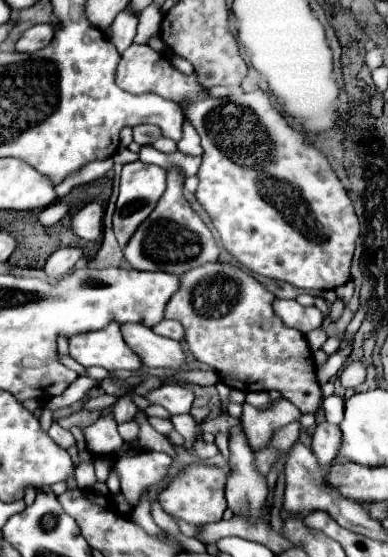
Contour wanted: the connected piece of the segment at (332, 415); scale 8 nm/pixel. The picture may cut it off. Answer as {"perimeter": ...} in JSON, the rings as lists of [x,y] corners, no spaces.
{"perimeter":[[[331,395],[323,401],[325,417],[329,423],[341,423],[343,421],[343,399],[337,395]]]}

